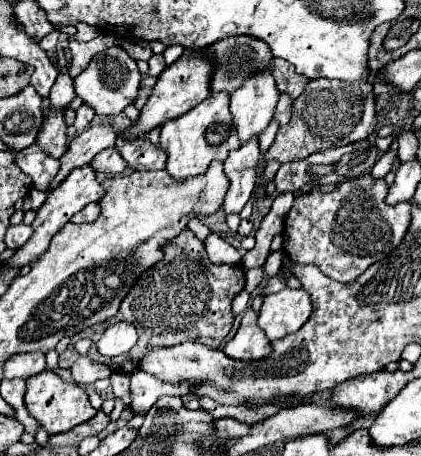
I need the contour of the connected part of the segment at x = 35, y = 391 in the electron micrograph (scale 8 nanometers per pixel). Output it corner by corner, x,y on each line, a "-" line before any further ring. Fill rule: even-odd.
45,370
39,376
31,376
27,380
27,394
25,394
25,406
29,410
29,414
41,424
41,428
45,428
49,434
61,434
67,432
71,428
75,428
77,424
83,424
87,420
91,420
97,410
91,406
87,392
79,386
79,384
67,384
59,374

